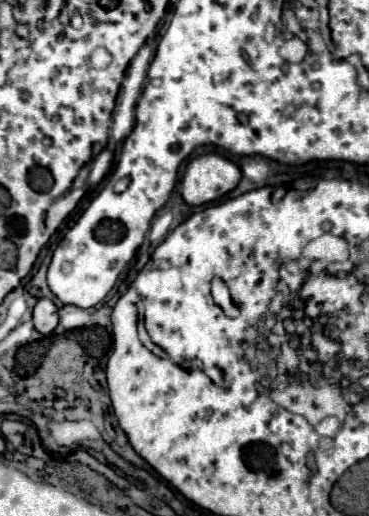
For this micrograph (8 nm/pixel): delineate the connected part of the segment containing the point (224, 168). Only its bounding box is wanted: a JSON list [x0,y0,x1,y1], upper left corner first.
[181,154,241,206]

